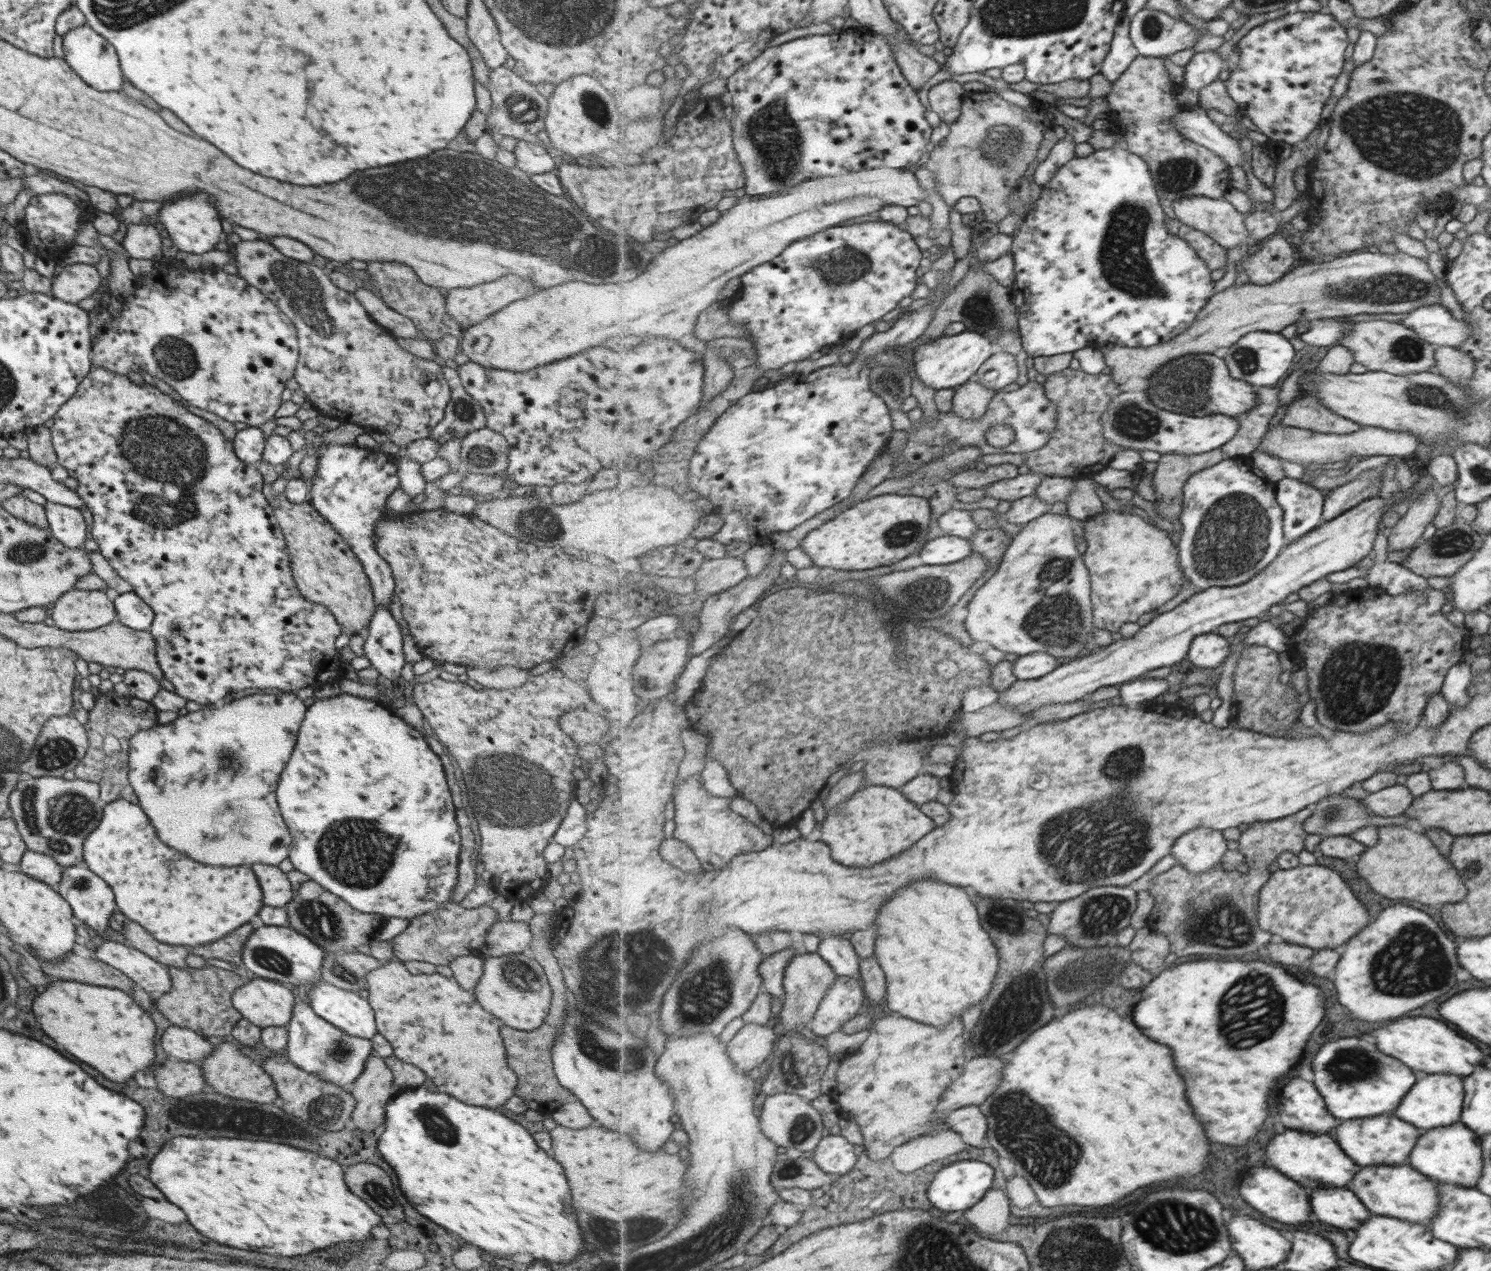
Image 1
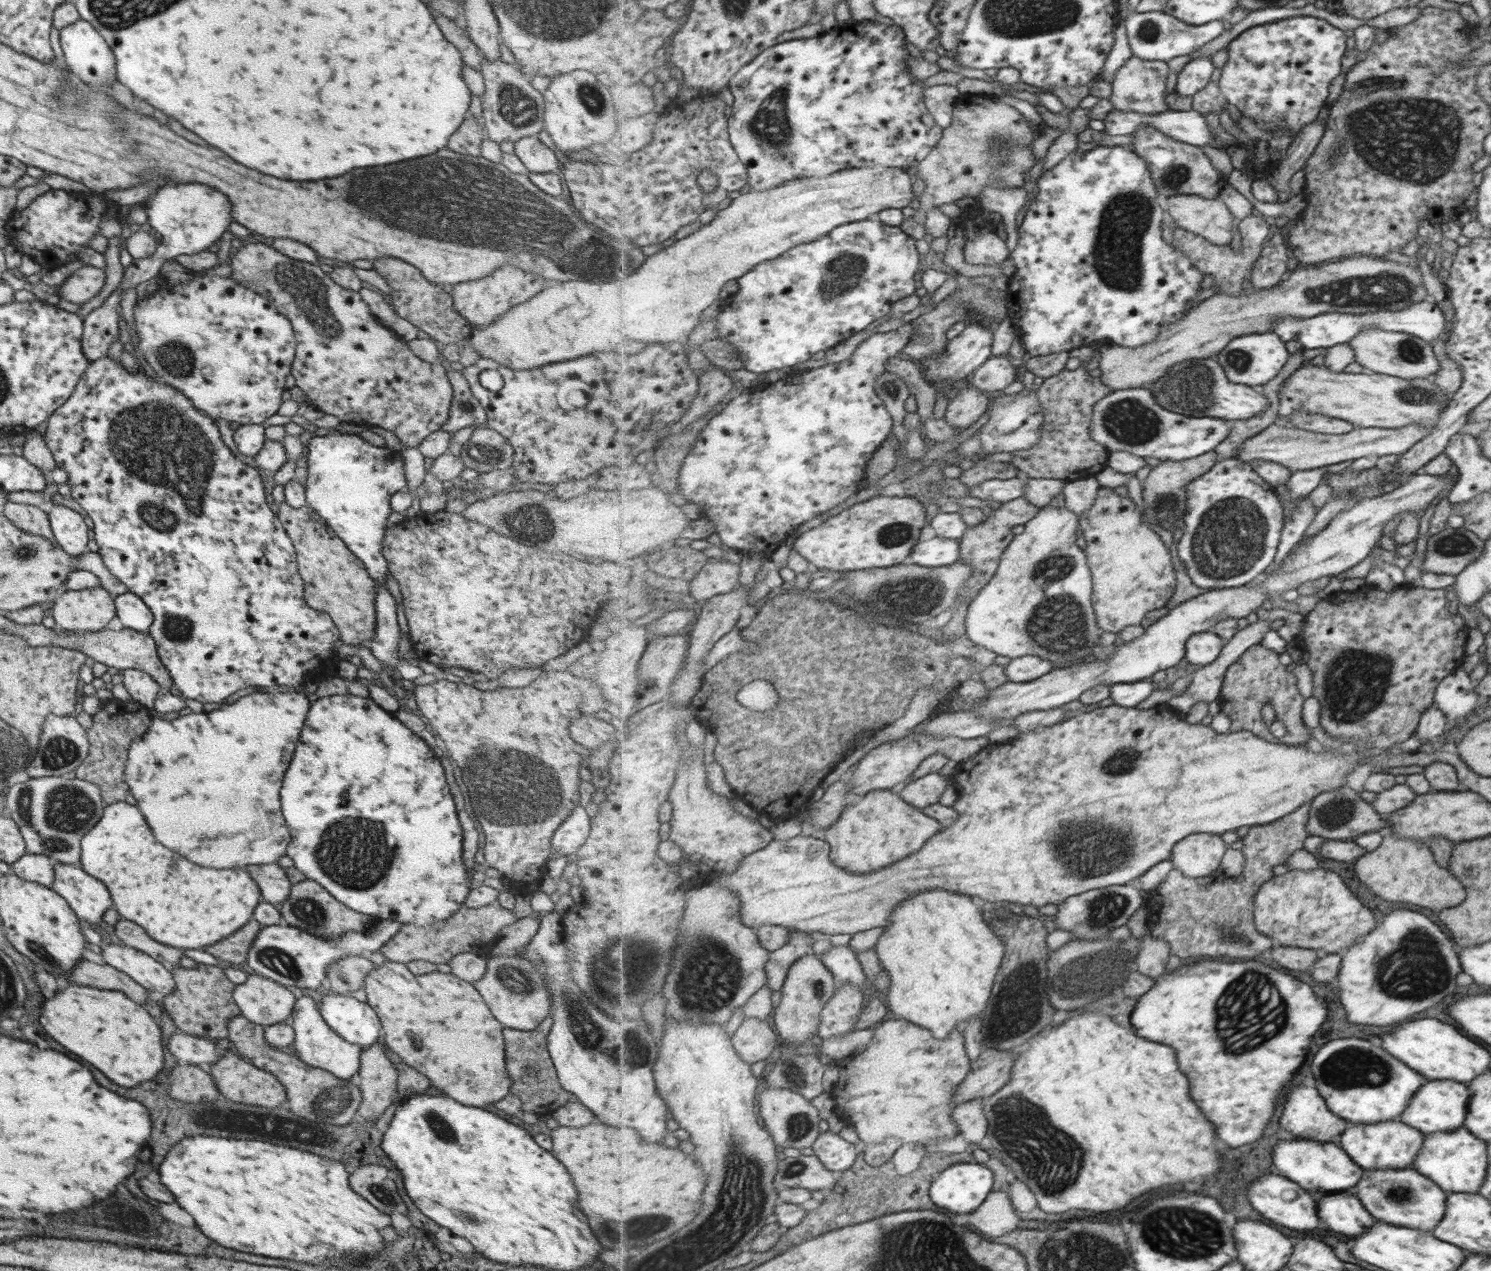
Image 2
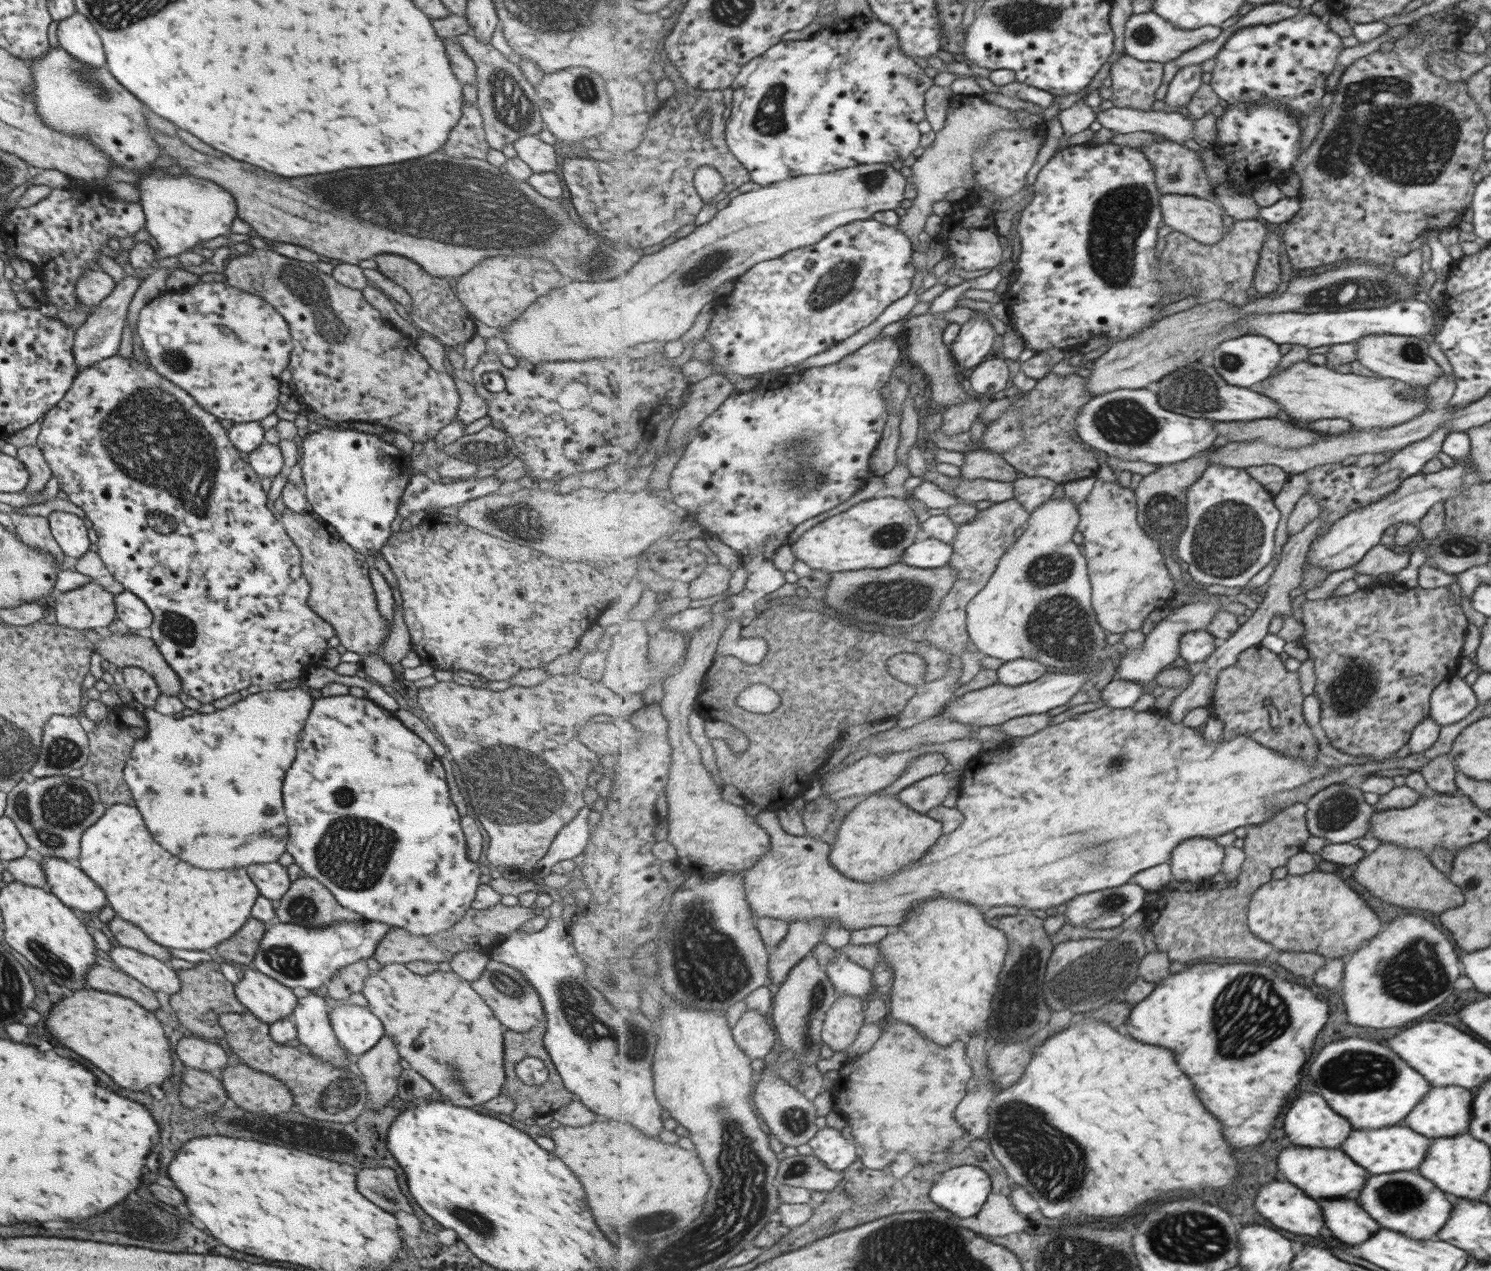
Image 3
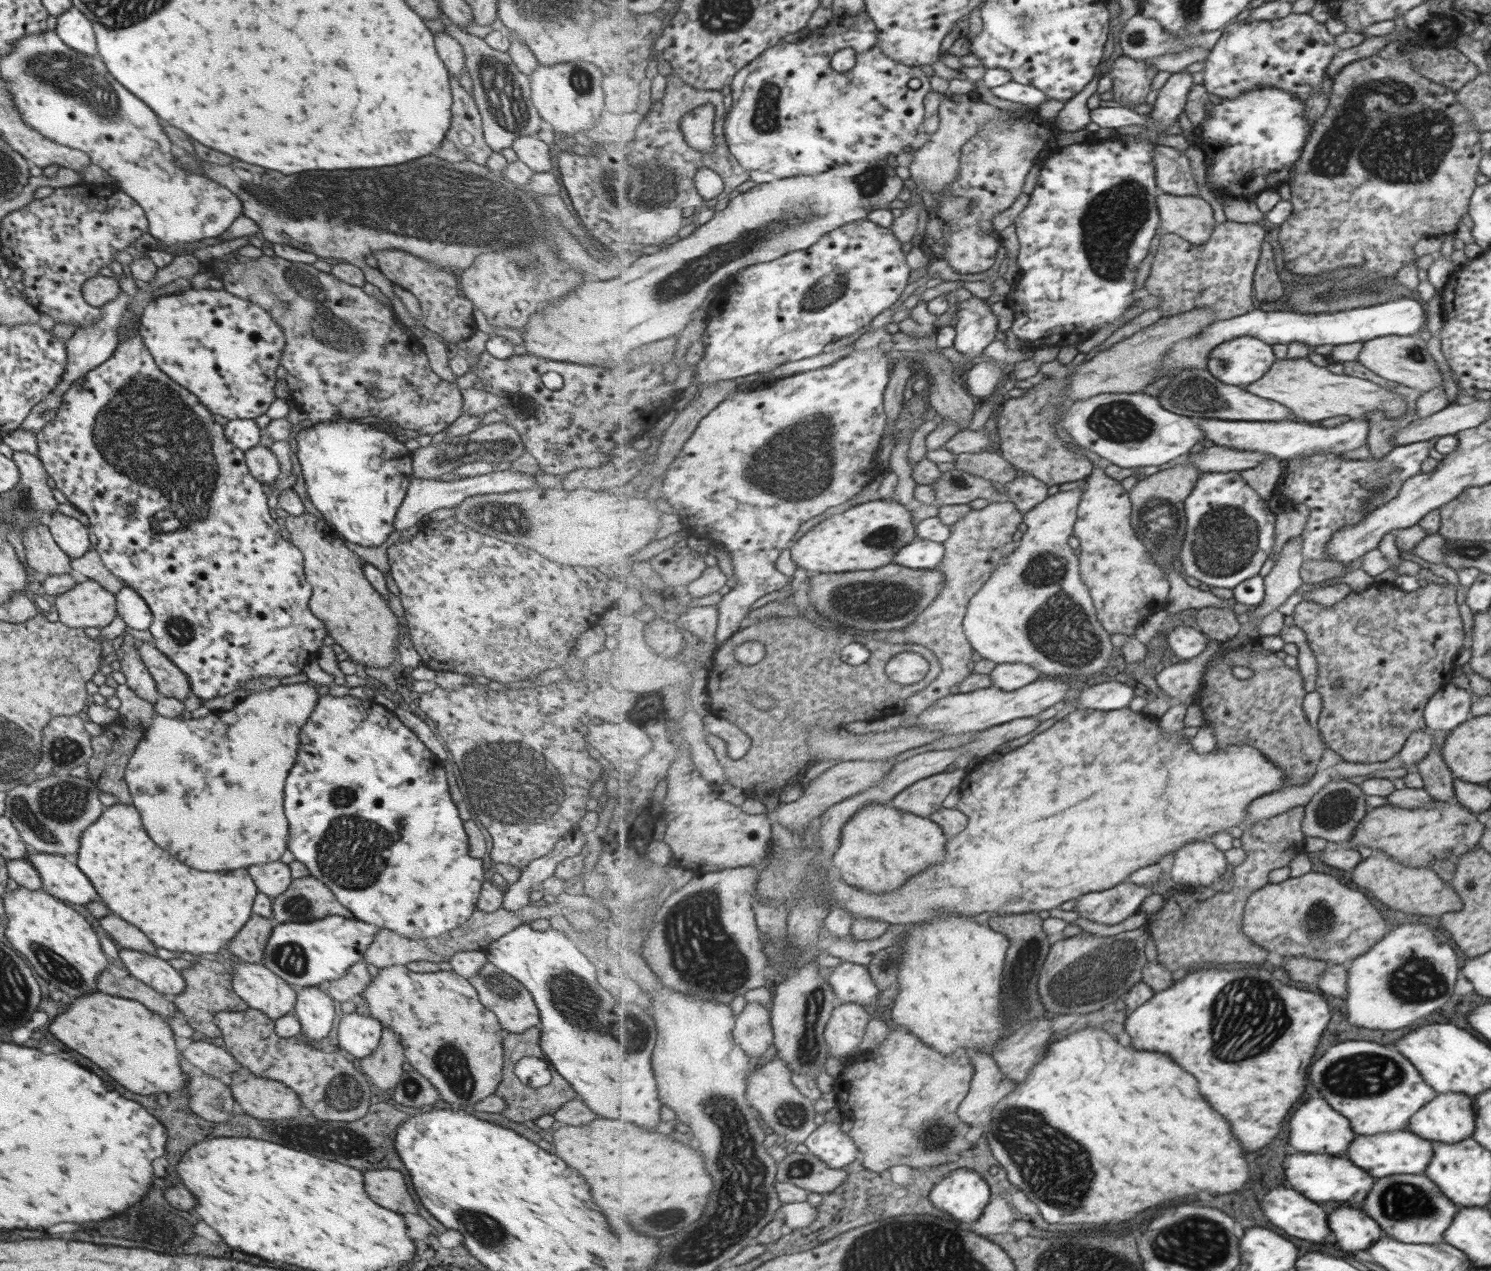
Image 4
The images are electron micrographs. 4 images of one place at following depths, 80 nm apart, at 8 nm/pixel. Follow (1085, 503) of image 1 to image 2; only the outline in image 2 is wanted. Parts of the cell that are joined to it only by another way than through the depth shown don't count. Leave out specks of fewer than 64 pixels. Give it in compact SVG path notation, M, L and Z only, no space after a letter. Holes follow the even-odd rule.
M1087 477L1086 479L1079 479L1076 481L1069 480L1063 490L1065 498L1065 508L1075 512L1080 517L1087 514L1097 496L1101 486L1095 477Z

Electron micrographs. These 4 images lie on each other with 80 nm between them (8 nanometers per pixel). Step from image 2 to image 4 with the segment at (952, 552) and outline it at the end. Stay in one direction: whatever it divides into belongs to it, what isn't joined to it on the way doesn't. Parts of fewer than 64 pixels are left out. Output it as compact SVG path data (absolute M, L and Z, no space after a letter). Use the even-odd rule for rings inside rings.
M917 538L911 544L900 548L893 563L914 569L935 569L945 556L943 542Z

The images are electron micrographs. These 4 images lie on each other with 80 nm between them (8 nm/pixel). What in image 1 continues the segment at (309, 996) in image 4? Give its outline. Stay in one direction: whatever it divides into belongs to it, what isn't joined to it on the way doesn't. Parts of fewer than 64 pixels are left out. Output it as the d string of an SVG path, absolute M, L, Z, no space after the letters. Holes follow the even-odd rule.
M299 1002L292 1006L290 1020L287 1022L287 1044L283 1049L284 1058L293 1063L297 1068L308 1073L319 1075L324 1081L329 1081L338 1087L347 1086L353 1082L363 1070L365 1059L373 1052L371 1043L366 1038L355 1038L335 1028L320 1016L317 1016L313 1009L305 1002Z

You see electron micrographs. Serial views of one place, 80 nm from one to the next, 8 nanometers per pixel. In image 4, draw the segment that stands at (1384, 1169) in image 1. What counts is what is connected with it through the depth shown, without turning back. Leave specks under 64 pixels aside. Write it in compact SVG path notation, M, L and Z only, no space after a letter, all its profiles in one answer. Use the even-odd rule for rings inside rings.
M1399 1174L1399 1176L1387 1176L1387 1178L1379 1178L1379 1180L1375 1180L1375 1184L1373 1184L1372 1188L1373 1192L1368 1192L1367 1198L1369 1200L1365 1200L1365 1204L1361 1204L1360 1206L1365 1206L1365 1212L1369 1212L1369 1216L1373 1216L1373 1220L1377 1220L1377 1224L1381 1224L1381 1228L1385 1228L1385 1232L1387 1232L1387 1236L1397 1236L1397 1240L1404 1241L1405 1244L1439 1244L1443 1242L1441 1238L1443 1238L1445 1230L1447 1230L1448 1226L1452 1223L1452 1220L1456 1216L1456 1212L1459 1210L1458 1206L1450 1201L1448 1197L1441 1192L1440 1188L1437 1188L1436 1184L1433 1184L1432 1180L1429 1180L1423 1174Z

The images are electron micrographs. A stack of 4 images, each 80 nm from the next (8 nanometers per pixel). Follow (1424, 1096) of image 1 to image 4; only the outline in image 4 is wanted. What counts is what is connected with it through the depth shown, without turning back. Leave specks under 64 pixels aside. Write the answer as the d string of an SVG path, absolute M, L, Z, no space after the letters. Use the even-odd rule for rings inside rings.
M1463 1092L1436 1093L1417 1116L1413 1124L1408 1124L1409 1132L1425 1140L1445 1144L1460 1143L1468 1139L1474 1131L1473 1097Z

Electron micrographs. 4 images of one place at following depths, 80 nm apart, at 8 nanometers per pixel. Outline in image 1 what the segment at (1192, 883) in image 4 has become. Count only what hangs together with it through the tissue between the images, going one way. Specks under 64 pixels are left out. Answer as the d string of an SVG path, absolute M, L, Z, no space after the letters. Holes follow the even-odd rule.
M1200 826L1177 840L1172 854L1191 873L1203 873L1222 862L1228 852L1227 848L1229 846L1223 831Z

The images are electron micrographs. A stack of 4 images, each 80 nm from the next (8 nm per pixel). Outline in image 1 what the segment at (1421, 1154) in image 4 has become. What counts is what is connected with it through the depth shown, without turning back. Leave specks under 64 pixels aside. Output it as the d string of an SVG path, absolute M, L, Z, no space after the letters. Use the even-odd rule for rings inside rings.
M1393 1114L1375 1116L1373 1120L1357 1118L1340 1122L1341 1124L1335 1128L1335 1133L1332 1133L1333 1139L1358 1167L1371 1166L1371 1164L1387 1164L1387 1166L1406 1164L1409 1152L1415 1146L1415 1141L1419 1136L1417 1127L1399 1120Z

